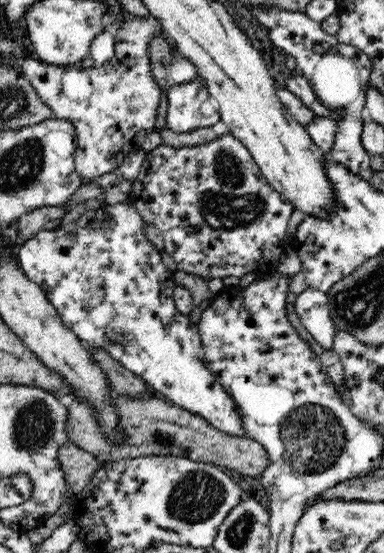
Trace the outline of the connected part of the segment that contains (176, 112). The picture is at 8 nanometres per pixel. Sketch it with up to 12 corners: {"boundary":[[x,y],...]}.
{"boundary":[[206,81],[166,91],[166,127],[187,132],[211,127],[219,113],[205,116]]}

